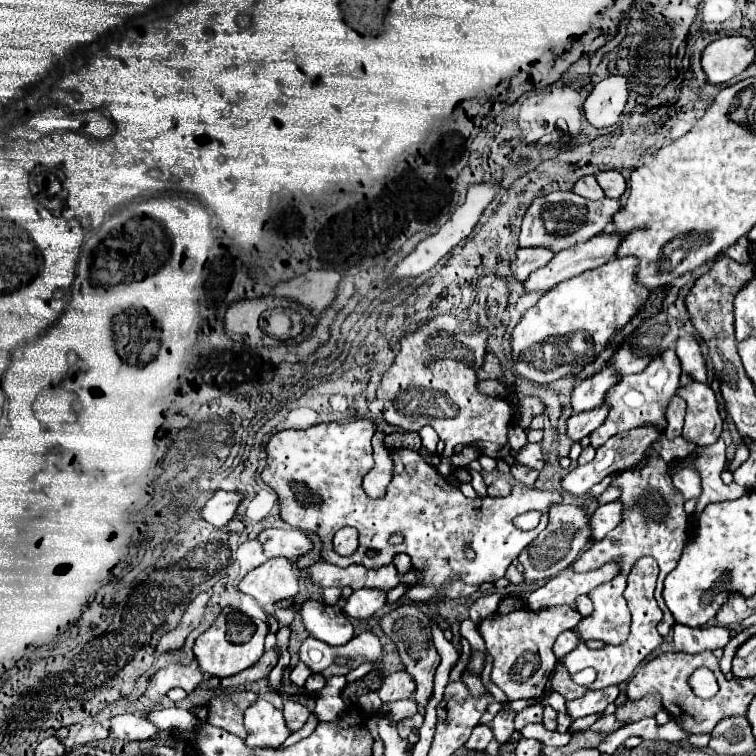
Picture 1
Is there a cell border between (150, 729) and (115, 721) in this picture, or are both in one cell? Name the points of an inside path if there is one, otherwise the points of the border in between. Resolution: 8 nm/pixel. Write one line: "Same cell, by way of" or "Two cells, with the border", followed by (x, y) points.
Same cell, by way of (133, 730)

